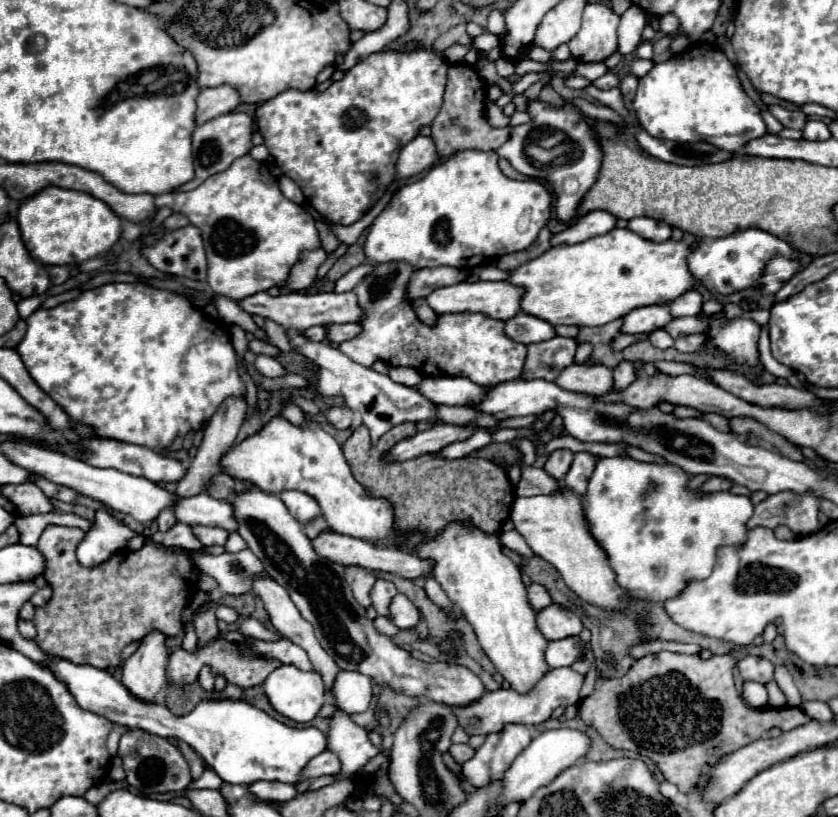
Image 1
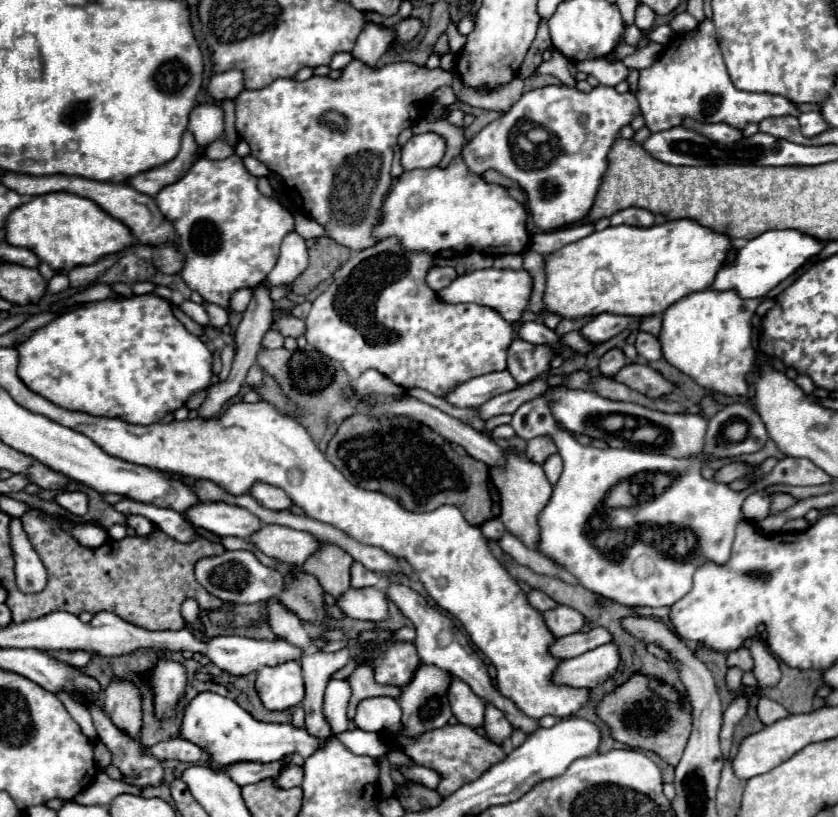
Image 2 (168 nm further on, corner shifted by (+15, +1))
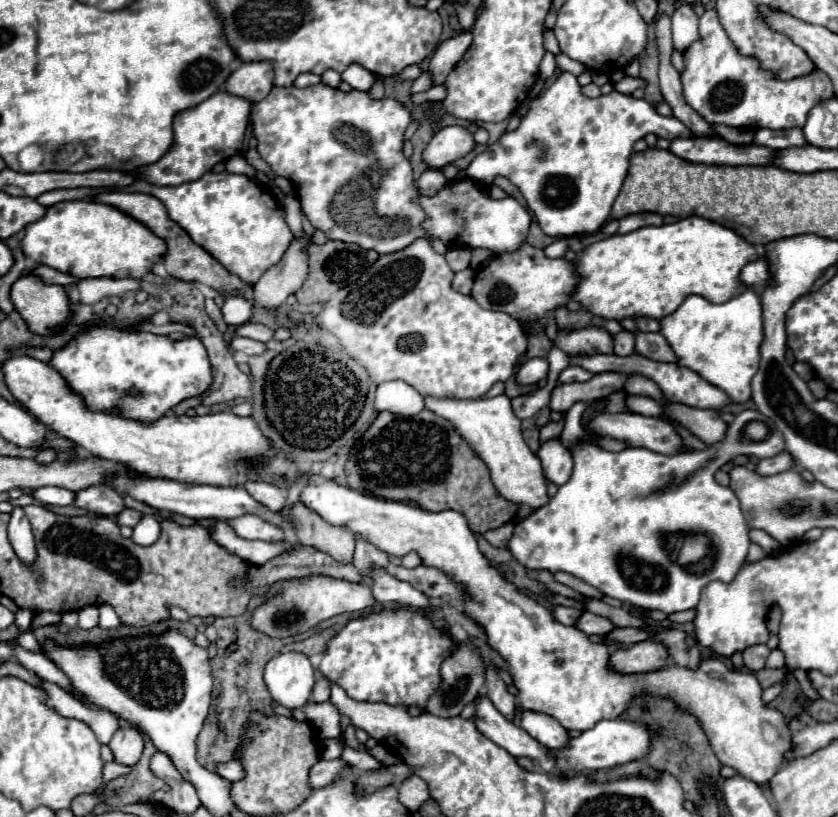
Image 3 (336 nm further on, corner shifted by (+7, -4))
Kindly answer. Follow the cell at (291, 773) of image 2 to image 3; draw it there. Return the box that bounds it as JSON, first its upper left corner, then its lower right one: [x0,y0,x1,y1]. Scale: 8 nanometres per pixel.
[308,760,344,788]

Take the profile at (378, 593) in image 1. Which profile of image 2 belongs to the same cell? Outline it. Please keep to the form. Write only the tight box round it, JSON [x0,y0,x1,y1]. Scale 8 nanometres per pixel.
[350,561,380,587]

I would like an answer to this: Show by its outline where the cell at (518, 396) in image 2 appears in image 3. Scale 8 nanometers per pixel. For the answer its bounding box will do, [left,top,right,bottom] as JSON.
[556,366,592,386]

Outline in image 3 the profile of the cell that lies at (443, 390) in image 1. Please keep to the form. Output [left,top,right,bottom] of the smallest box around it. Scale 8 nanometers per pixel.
[514,358,548,386]

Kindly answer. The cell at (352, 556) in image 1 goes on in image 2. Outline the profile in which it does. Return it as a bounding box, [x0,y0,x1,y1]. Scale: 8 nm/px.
[248,525,320,565]

